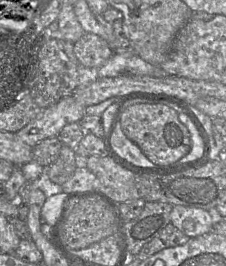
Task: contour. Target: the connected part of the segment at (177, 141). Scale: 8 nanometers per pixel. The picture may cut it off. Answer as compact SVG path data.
M136 100L121 112L119 120L126 137L158 167L167 169L181 163L178 161L191 150L191 136L175 109L168 104Z

